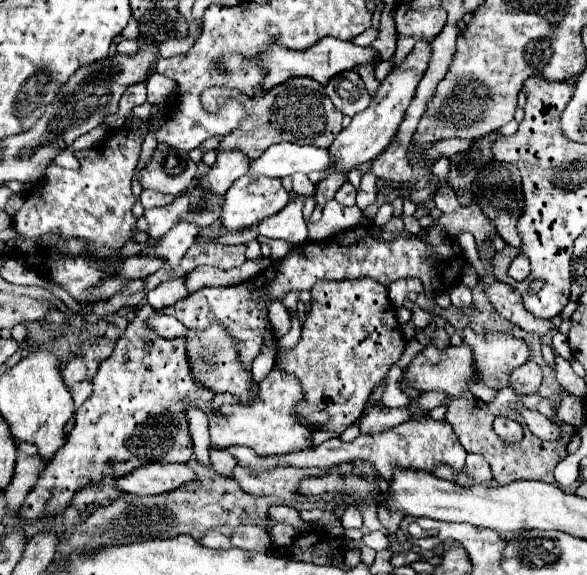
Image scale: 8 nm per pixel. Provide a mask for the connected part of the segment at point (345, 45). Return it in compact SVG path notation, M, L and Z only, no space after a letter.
M337 38L319 40L319 44L313 44L313 48L305 48L305 52L293 52L291 48L281 48L281 44L279 46L269 44L261 52L257 52L257 56L255 56L257 66L265 70L263 88L267 88L267 90L285 82L285 80L289 80L289 78L293 78L293 76L311 76L313 80L325 84L329 78L333 78L339 72L353 70L359 64L375 62L375 60L379 60L379 56L373 48L355 46L351 42L343 42L343 40L337 40Z

